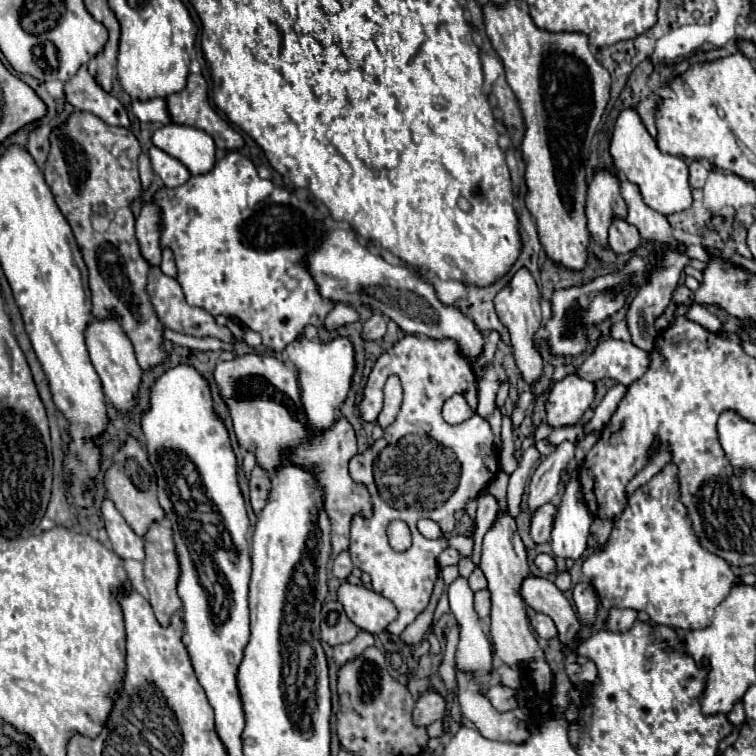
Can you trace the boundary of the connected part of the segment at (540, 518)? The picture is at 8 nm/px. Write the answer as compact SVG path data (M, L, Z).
M544 504L542 508L538 508L532 516L532 524L530 524L530 538L536 544L544 544L550 540L550 530L552 530L552 520L554 520L554 512L556 506L554 504Z

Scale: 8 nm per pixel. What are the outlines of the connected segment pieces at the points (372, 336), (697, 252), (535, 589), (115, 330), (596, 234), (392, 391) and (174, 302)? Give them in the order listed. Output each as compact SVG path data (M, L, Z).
M380 312L372 314L366 322L364 322L364 332L362 336L366 340L380 340L382 336L386 334L386 322L384 322L384 316Z
M688 245L685 254L702 262L707 262L710 258L709 253L701 245Z
M530 574L520 584L520 596L526 606L550 616L562 638L572 638L576 634L576 612L552 580Z
M106 316L104 320L92 318L88 322L88 326L86 326L84 338L86 338L86 346L88 346L90 360L94 364L94 370L98 372L98 376L102 380L102 388L104 388L106 398L120 412L130 412L136 406L138 386L142 382L142 368L136 362L134 348L130 344L128 336L124 334L124 330L120 328L120 324L118 324L118 320L114 316Z
M598 168L594 172L592 182L588 184L588 200L586 200L586 216L588 230L592 240L598 246L606 246L608 224L612 218L626 218L628 206L620 194L618 178L606 168Z
M392 374L392 376L388 376L388 380L384 384L384 408L378 416L378 424L382 428L390 426L396 420L400 404L402 404L402 386L400 386L398 376Z
M152 266L152 268L150 268L146 292L148 292L148 296L150 296L150 302L152 302L152 308L154 308L156 316L158 316L158 320L160 320L166 328L176 330L176 332L182 332L182 334L196 336L196 338L212 336L212 338L218 338L218 340L222 340L222 342L230 342L230 340L232 340L232 332L230 332L226 326L220 326L210 312L204 312L204 308L192 308L192 306L184 300L184 292L182 292L178 280L172 278L172 276L166 276L166 274L160 270L160 266Z

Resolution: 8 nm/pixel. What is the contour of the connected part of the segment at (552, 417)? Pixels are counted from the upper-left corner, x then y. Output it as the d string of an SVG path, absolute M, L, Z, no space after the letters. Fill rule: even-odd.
M566 376L554 384L546 400L546 424L550 428L564 428L578 424L584 412L594 402L594 384L578 376Z

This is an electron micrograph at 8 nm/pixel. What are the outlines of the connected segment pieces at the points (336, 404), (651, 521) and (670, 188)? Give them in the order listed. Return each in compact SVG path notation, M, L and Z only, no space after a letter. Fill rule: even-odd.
M336 336L330 342L296 338L292 344L286 346L286 356L298 372L300 398L304 404L304 414L308 416L308 428L312 432L328 430L336 422L340 408L350 392L352 376L356 370L352 342L346 336Z
M668 462L648 484L640 486L630 496L628 506L614 522L608 542L584 558L582 574L596 588L604 608L630 608L636 612L646 610L654 622L682 632L690 628L706 628L712 622L714 608L728 596L734 582L730 564L720 560L720 556L712 556L712 552L708 552L700 540L696 540L692 522L688 520L688 510L684 504L680 504L678 468L672 462Z
M622 110L614 132L612 132L612 142L610 142L610 154L614 158L614 164L618 170L634 184L638 184L644 202L664 214L670 216L674 212L688 210L692 206L692 188L688 184L688 166L680 156L670 156L662 154L656 146L656 140L646 132L646 128L640 122L640 116L636 110Z

